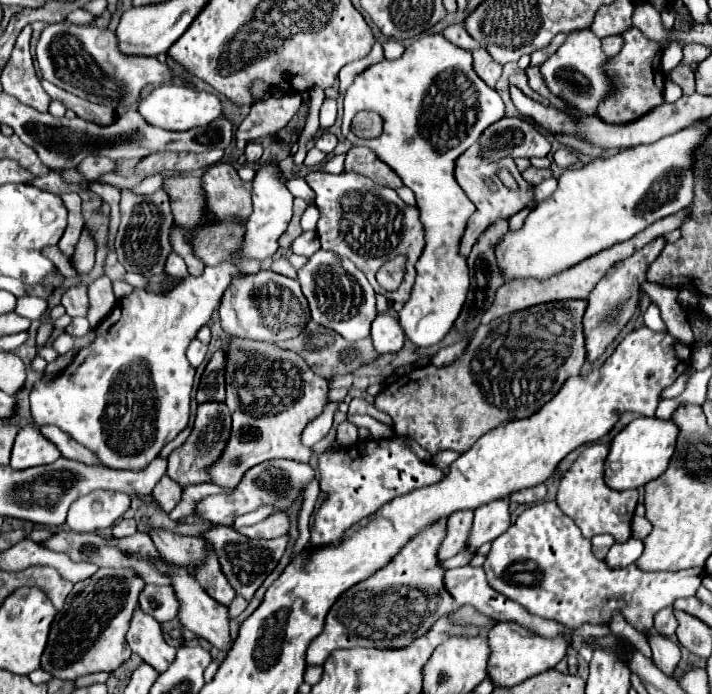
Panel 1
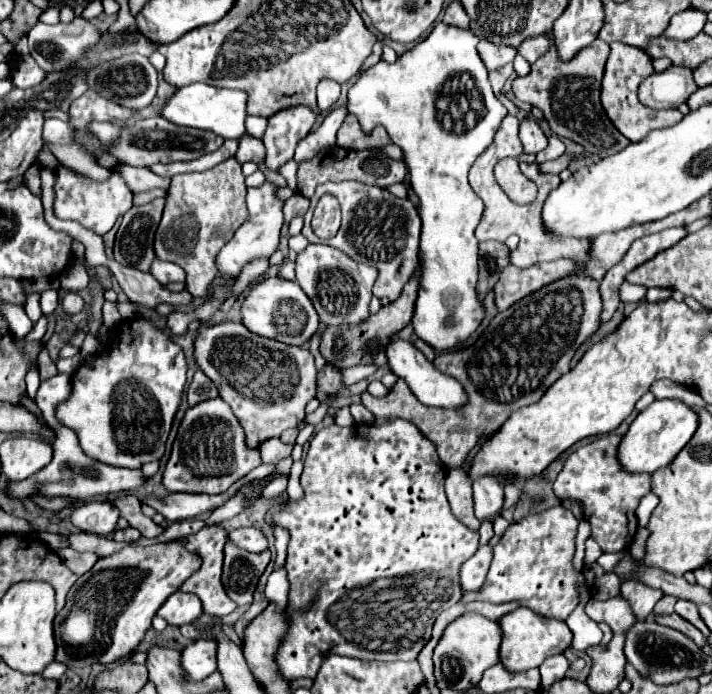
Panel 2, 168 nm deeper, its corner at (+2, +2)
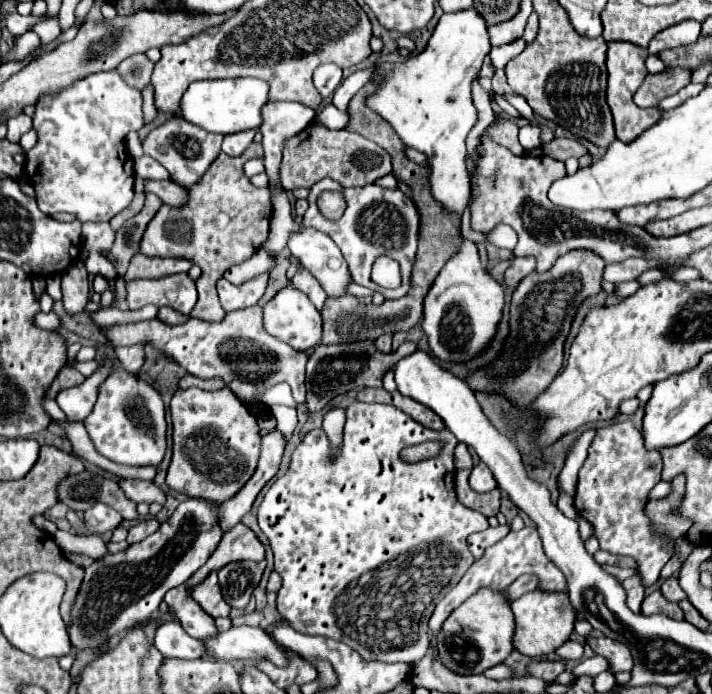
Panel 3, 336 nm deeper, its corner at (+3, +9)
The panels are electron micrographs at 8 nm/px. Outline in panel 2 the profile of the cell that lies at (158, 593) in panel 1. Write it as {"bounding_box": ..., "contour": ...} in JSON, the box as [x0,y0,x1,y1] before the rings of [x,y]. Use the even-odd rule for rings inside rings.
{"bounding_box":[157,592,203,626],"contour":[[[175,592],[167,598],[163,608],[159,608],[157,616],[165,618],[171,626],[183,626],[195,622],[203,614],[201,600],[195,594]]]}

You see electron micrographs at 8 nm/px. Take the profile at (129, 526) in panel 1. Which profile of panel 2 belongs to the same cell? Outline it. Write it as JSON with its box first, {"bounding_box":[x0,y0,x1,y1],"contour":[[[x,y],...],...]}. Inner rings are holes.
{"bounding_box":[115,528,141,542],"contour":[[[127,528],[127,530],[117,530],[115,532],[115,542],[137,542],[141,538],[141,532],[135,528]]]}

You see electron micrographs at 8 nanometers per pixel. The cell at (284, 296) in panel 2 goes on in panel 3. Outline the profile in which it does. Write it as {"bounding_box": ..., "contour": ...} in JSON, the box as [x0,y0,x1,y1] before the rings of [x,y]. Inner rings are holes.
{"bounding_box":[264,287,322,349],"contour":[[[282,287],[266,305],[264,305],[264,329],[278,337],[280,341],[292,345],[294,349],[312,349],[322,337],[322,317],[316,307],[310,303],[308,295],[294,287]]]}

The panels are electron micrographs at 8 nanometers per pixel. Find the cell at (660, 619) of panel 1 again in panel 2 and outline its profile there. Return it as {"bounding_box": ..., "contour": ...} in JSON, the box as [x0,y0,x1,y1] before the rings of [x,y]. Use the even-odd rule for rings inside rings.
{"bounding_box":[653,596,677,616],"contour":[[[663,596],[663,598],[655,604],[653,612],[655,612],[657,616],[661,616],[661,614],[671,614],[671,612],[673,612],[675,602],[677,602],[677,598],[675,598],[675,596]]]}

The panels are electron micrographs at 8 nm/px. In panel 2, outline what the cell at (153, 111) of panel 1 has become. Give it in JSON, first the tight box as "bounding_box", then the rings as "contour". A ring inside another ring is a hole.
{"bounding_box":[163,84,247,140],"contour":[[[189,84],[179,88],[163,106],[163,118],[177,126],[199,128],[215,132],[221,138],[239,140],[245,134],[245,118],[247,118],[247,92],[243,90],[223,90],[207,84]]]}

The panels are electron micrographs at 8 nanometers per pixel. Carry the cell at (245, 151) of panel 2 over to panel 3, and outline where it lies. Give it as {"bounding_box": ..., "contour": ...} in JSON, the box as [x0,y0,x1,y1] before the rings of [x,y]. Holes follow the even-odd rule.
{"bounding_box":[222,129,256,157],"contour":[[[248,129],[242,133],[234,133],[234,135],[224,135],[222,151],[230,157],[240,157],[244,153],[244,149],[252,143],[254,135],[256,135],[256,129]]]}

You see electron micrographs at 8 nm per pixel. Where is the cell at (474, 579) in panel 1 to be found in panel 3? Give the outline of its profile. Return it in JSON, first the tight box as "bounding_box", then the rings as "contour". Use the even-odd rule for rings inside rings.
{"bounding_box":[468,525,510,559],"contour":[[[498,525],[498,527],[488,527],[486,531],[480,531],[480,533],[472,533],[468,537],[468,549],[474,555],[474,559],[480,559],[484,555],[486,547],[500,541],[508,531],[510,531],[508,525]]]}

